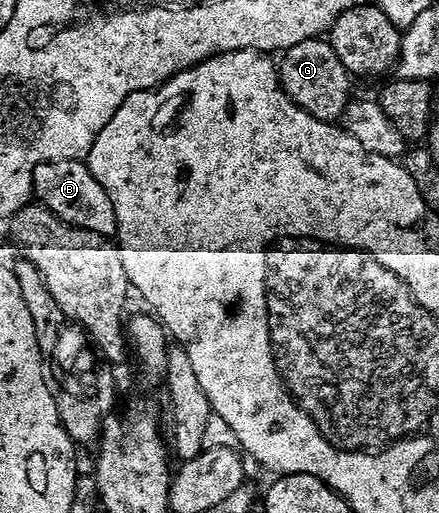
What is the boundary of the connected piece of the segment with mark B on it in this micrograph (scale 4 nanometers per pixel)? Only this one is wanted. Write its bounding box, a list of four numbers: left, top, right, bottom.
[31,159,119,237]

